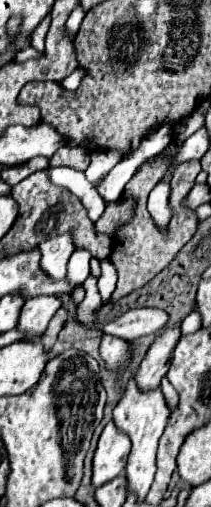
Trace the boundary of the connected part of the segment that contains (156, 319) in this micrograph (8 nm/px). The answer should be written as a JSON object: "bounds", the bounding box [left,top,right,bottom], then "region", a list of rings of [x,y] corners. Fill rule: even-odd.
{"bounds":[98,309,168,341],"region":[[[132,309],[126,315],[110,321],[108,325],[98,325],[104,333],[124,337],[128,341],[134,341],[144,335],[152,335],[166,327],[168,317],[164,309]]]}

